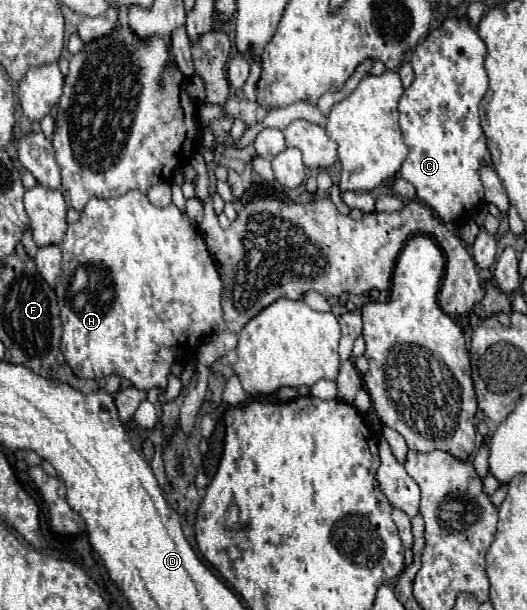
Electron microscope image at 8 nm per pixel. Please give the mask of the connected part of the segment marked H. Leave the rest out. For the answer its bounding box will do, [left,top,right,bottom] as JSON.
[55,190,223,390]

